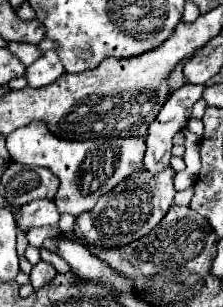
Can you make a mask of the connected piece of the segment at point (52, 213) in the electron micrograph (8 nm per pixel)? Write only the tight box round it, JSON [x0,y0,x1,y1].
[17,201,59,231]

